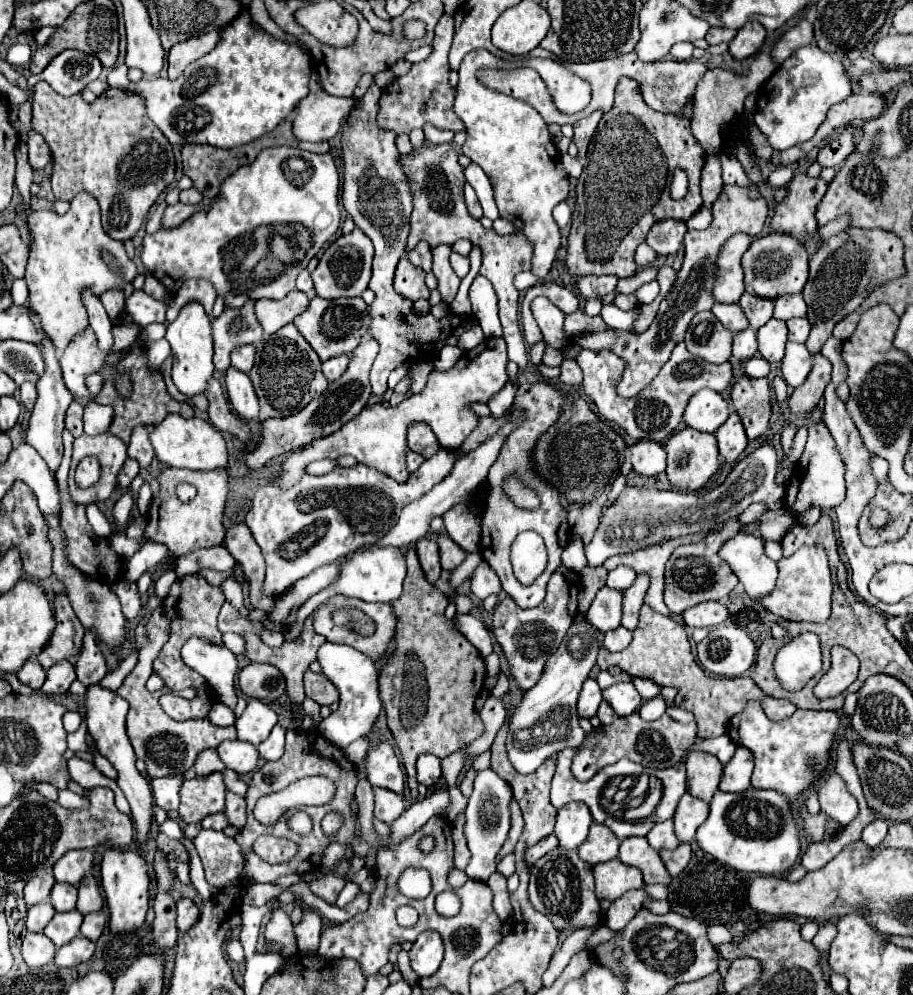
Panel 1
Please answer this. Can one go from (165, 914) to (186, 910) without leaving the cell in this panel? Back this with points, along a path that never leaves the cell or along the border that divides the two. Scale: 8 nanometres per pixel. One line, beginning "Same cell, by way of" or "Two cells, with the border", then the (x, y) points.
Two cells, with the border (176, 903), (176, 925), (180, 933)

